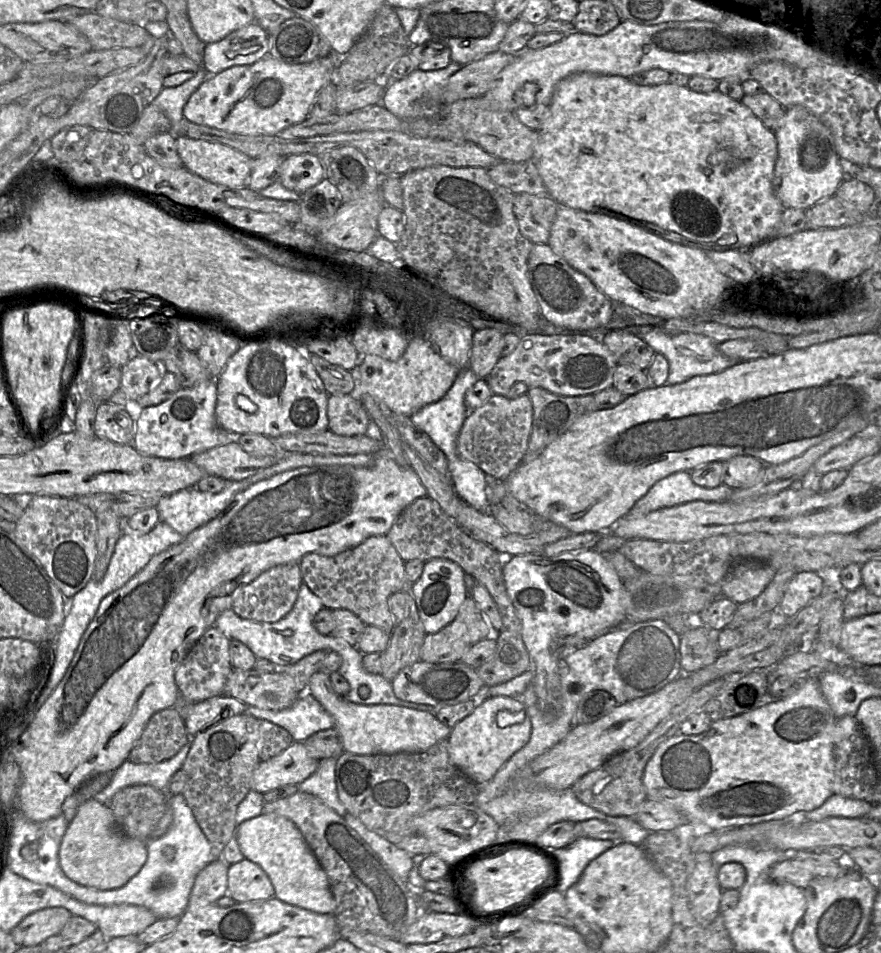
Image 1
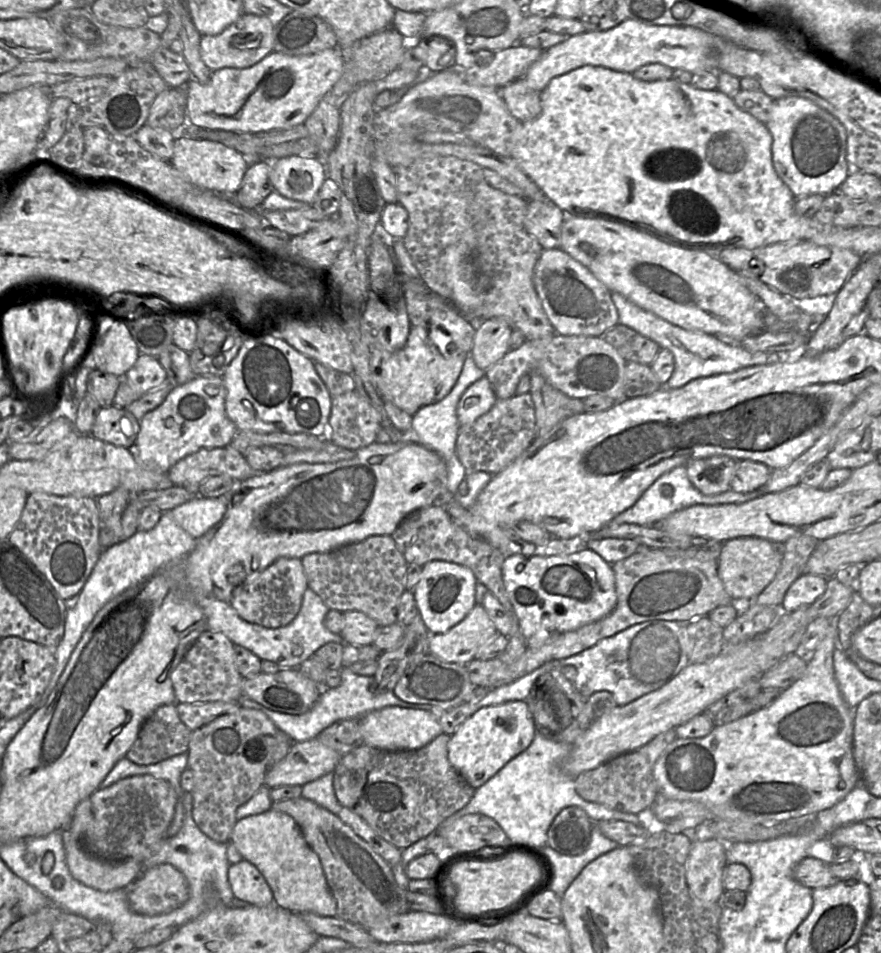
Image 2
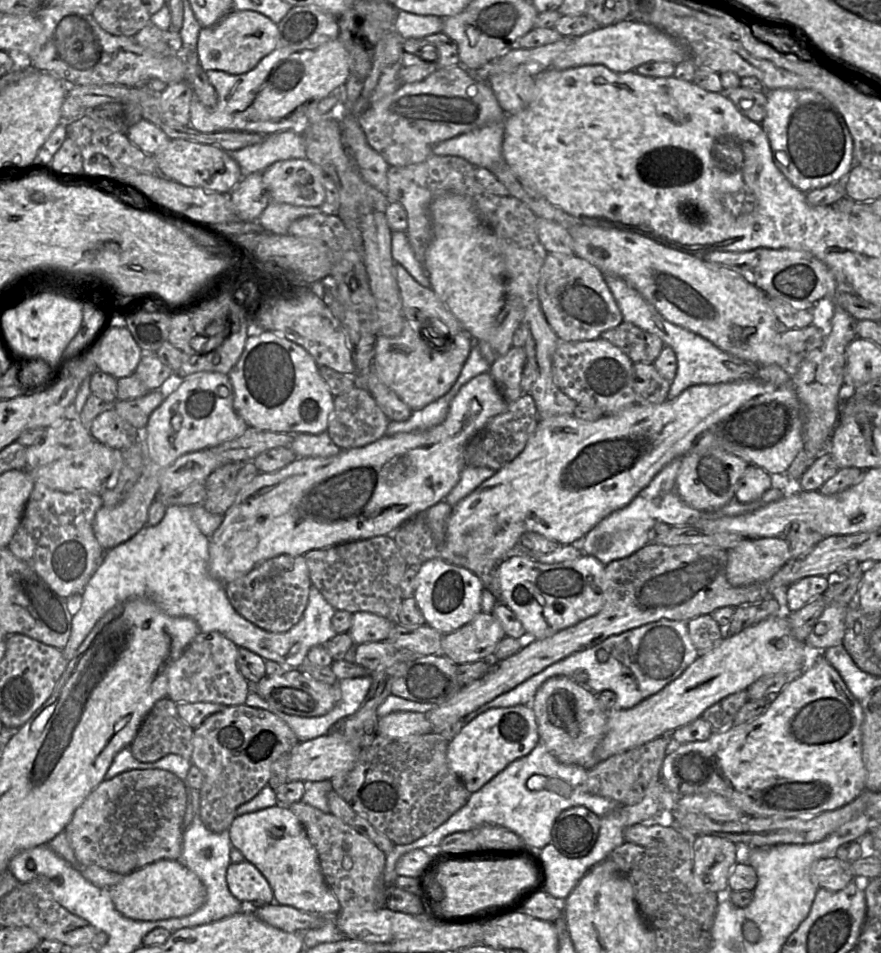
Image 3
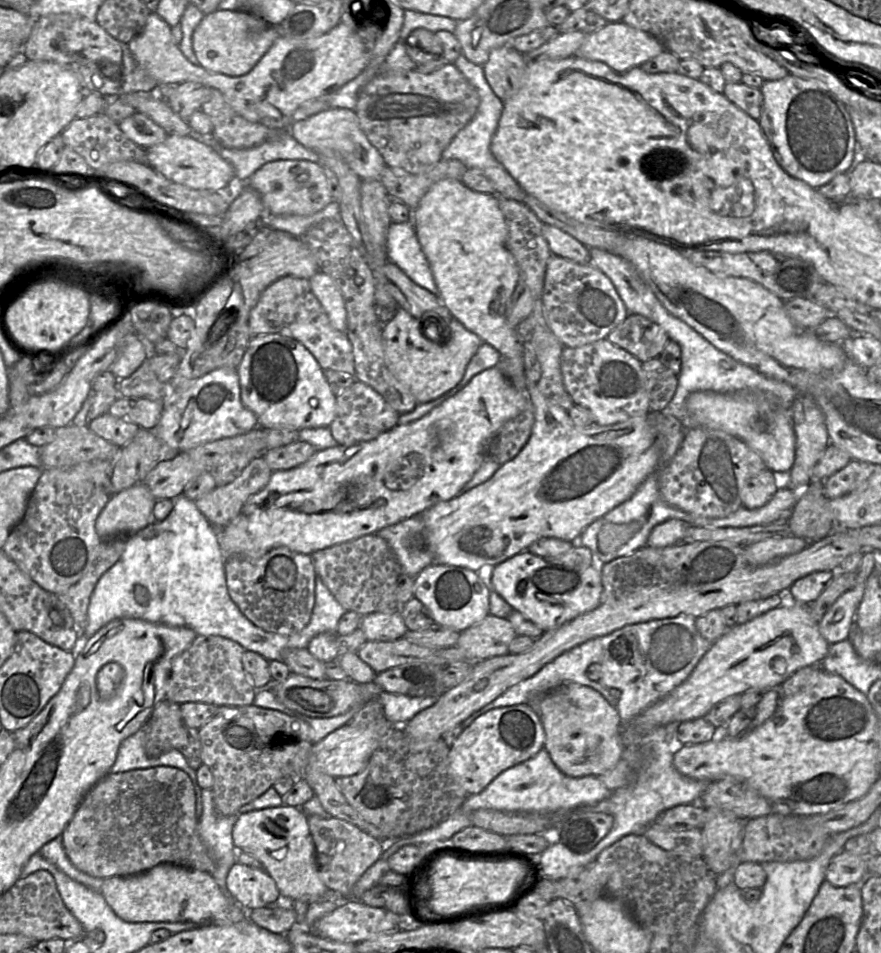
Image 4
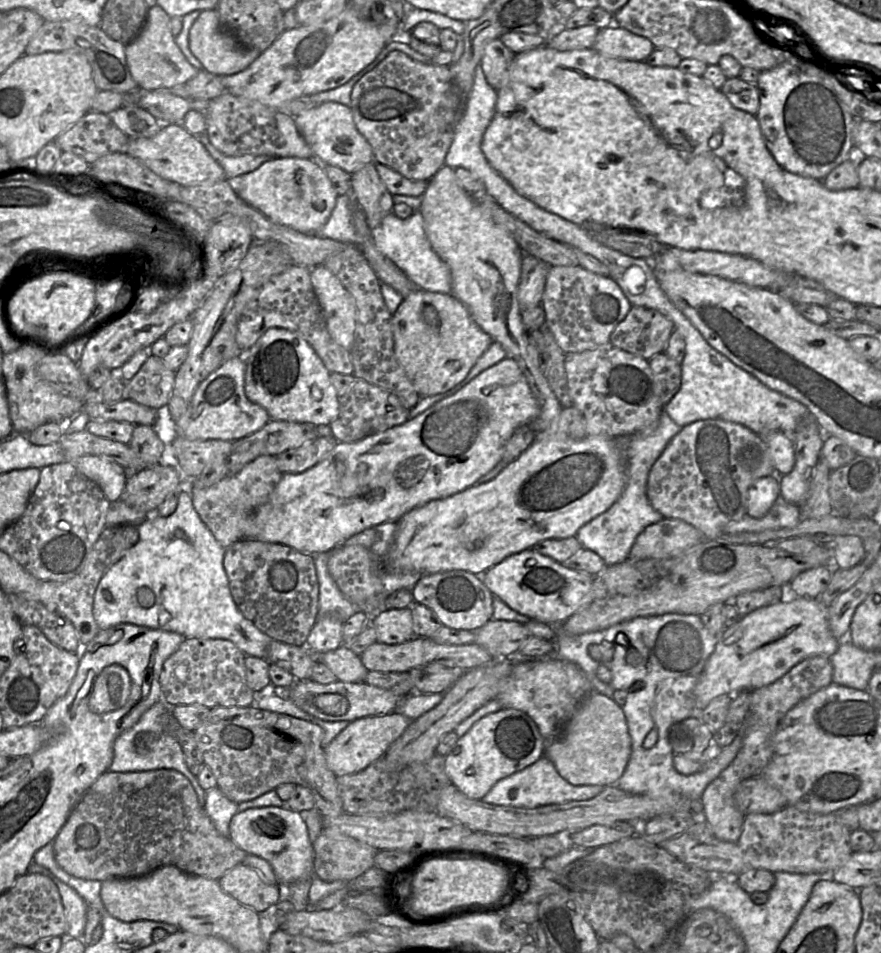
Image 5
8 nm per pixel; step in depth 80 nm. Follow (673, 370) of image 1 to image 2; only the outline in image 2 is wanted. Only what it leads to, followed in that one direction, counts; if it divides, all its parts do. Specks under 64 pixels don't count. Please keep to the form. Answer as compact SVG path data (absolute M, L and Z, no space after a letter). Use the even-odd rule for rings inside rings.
M611 292L611 298L619 315L619 324L655 341L662 349L668 349L673 354L675 367L671 378L665 385L668 389L680 388L694 379L731 373L750 366L775 364L780 361L782 354L750 353L740 344L727 344L716 336L672 325L657 315L642 309L617 292Z

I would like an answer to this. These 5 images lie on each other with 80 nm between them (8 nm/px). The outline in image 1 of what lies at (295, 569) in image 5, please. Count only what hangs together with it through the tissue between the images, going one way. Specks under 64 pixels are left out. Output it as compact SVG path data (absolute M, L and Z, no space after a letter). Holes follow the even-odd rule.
M300 563L274 566L236 594L232 610L244 619L268 623L277 622L292 609L302 583Z

